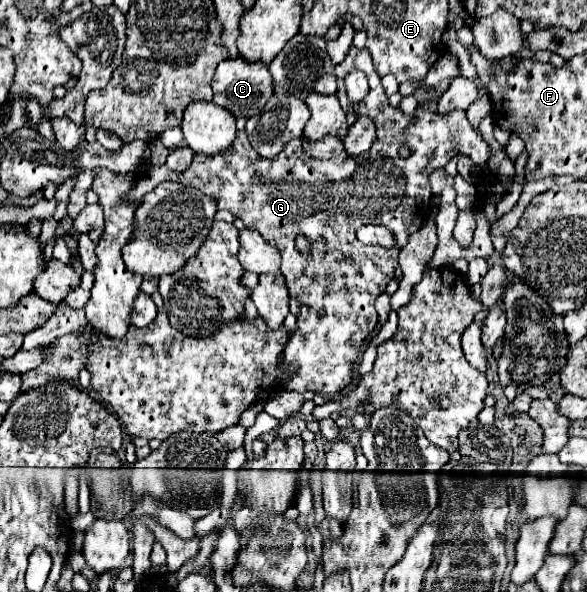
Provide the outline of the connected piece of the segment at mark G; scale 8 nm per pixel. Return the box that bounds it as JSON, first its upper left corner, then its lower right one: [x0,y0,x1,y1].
[126,45,490,395]

